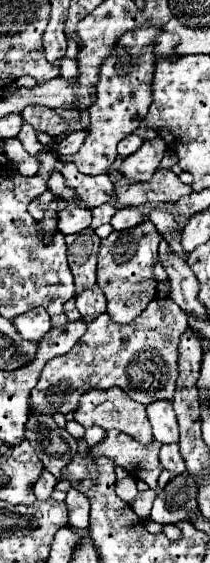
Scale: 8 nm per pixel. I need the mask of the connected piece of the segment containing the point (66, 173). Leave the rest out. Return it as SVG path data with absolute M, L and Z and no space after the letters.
M65 164L61 170L65 184L75 190L75 196L79 200L79 208L93 210L113 196L113 180L111 176L85 176L77 170L75 164Z

